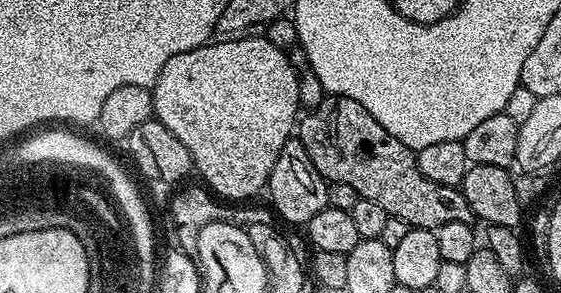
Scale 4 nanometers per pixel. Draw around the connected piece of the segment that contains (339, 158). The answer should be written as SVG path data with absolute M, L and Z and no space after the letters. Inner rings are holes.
M334 95L299 121L298 137L313 166L327 183L347 184L359 197L375 201L387 217L404 220L415 229L435 231L444 224L475 221L459 187L428 181L419 170L415 151L384 131L356 100Z

